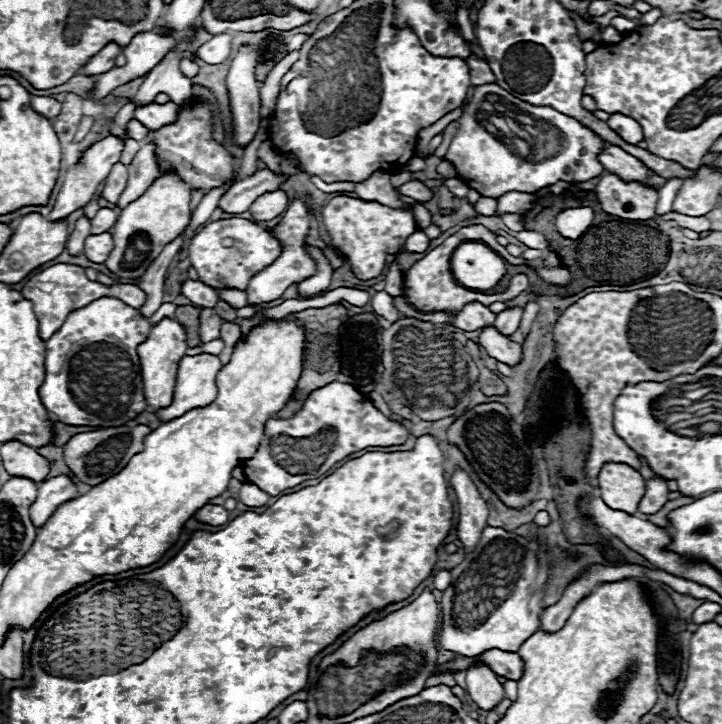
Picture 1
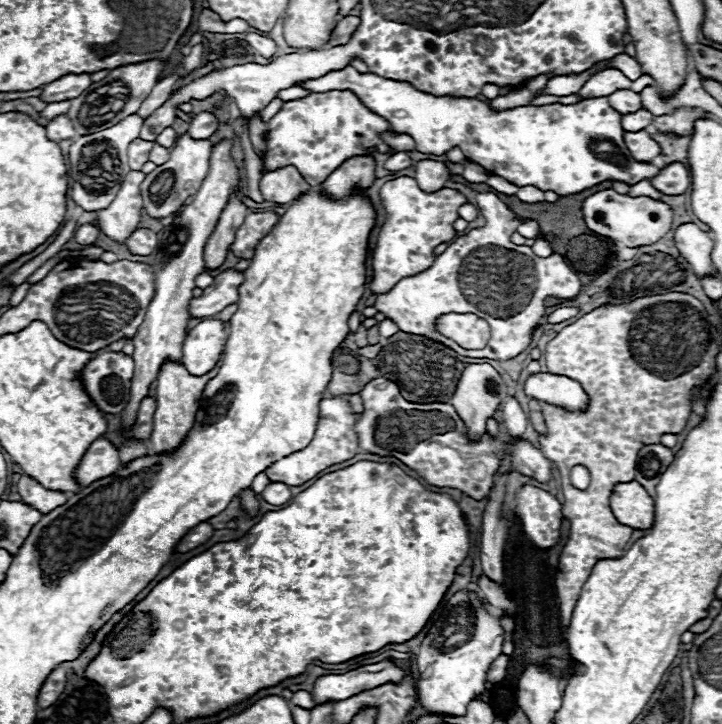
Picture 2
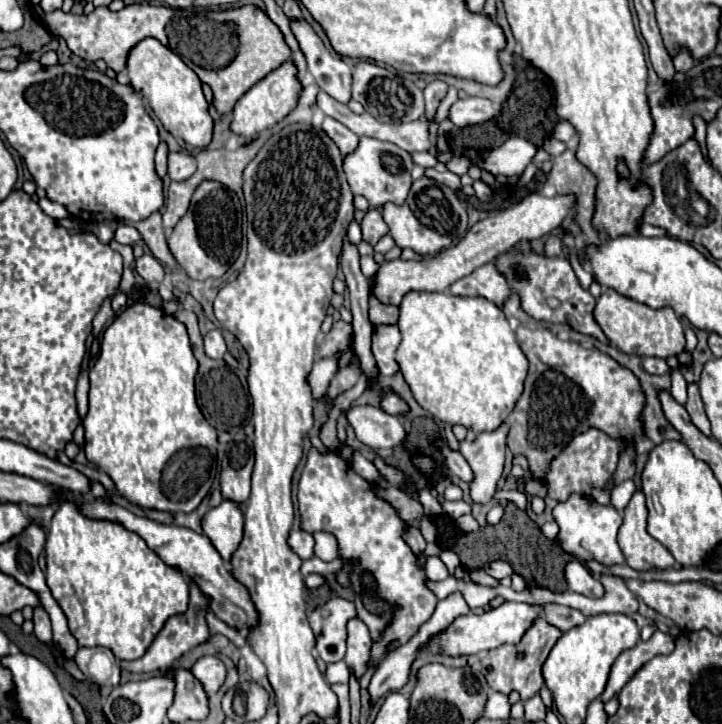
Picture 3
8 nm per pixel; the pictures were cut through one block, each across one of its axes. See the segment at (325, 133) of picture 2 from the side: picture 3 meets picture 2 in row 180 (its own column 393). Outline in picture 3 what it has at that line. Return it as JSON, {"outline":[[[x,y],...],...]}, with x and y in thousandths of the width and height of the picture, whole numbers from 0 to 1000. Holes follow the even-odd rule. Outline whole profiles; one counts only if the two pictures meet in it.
{"outline":[[[512,409],[512,445],[518,450],[524,450],[526,445],[551,445],[551,425],[548,423],[526,423],[526,417],[521,417],[521,412]]]}

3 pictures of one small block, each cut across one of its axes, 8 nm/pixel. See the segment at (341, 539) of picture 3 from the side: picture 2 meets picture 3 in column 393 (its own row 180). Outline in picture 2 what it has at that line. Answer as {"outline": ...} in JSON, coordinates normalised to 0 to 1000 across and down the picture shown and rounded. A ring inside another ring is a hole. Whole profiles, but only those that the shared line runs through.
{"outline":[[[488,91],[407,119],[429,127],[454,127],[463,122],[488,124],[507,149],[535,163],[548,182],[571,188],[579,210],[609,215],[623,204],[637,202],[651,224],[712,257],[742,257],[753,265],[765,262],[776,271],[787,271],[837,249],[881,254],[886,249],[900,249],[914,238],[903,224],[884,224],[873,215],[861,191],[861,157],[842,144],[839,133],[787,146],[717,146],[687,155],[676,141],[662,135],[601,133],[554,110],[529,108],[515,99],[499,102]]]}

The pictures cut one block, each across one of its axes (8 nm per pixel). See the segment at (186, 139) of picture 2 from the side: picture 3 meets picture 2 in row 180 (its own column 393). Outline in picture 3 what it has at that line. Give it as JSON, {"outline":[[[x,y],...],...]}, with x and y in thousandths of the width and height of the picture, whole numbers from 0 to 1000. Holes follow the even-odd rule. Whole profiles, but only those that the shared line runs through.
{"outline":[[[501,188],[493,207],[479,213],[474,221],[474,232],[479,240],[479,249],[485,254],[488,268],[499,268],[504,271],[515,287],[526,287],[535,279],[560,279],[560,273],[565,271],[568,262],[568,235],[571,235],[573,224],[568,210],[551,204],[543,196],[529,196],[512,188]]]}

